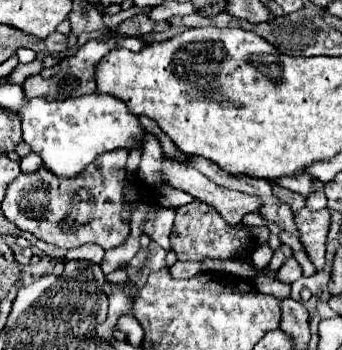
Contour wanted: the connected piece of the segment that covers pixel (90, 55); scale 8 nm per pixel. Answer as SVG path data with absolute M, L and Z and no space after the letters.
M102 35L102 37L96 37L96 39L90 39L88 43L84 43L76 55L68 57L68 59L62 59L58 65L50 67L50 69L44 69L42 73L38 75L30 75L22 89L26 93L26 99L34 99L34 97L44 97L44 99L66 99L66 97L80 97L80 95L86 95L86 93L94 93L96 91L96 83L94 83L94 67L98 65L98 61L108 53L112 51L114 47L124 47L124 49L130 49L130 51L140 51L148 45L148 41L144 41L140 35L134 35L134 37L118 37L116 35Z

